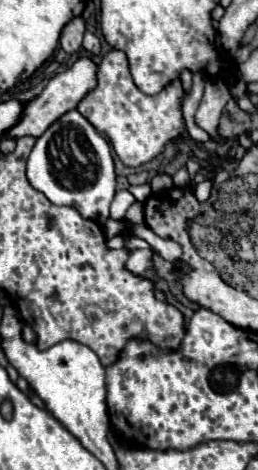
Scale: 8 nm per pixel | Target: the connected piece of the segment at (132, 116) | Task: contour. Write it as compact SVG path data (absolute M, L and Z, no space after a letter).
M112 49L100 63L96 71L96 87L88 91L88 95L78 103L78 111L96 127L98 133L106 135L116 155L128 167L138 167L146 161L152 161L164 145L182 133L184 119L180 109L182 99L182 83L172 81L162 93L150 97L138 91L134 85L128 61L122 51Z

